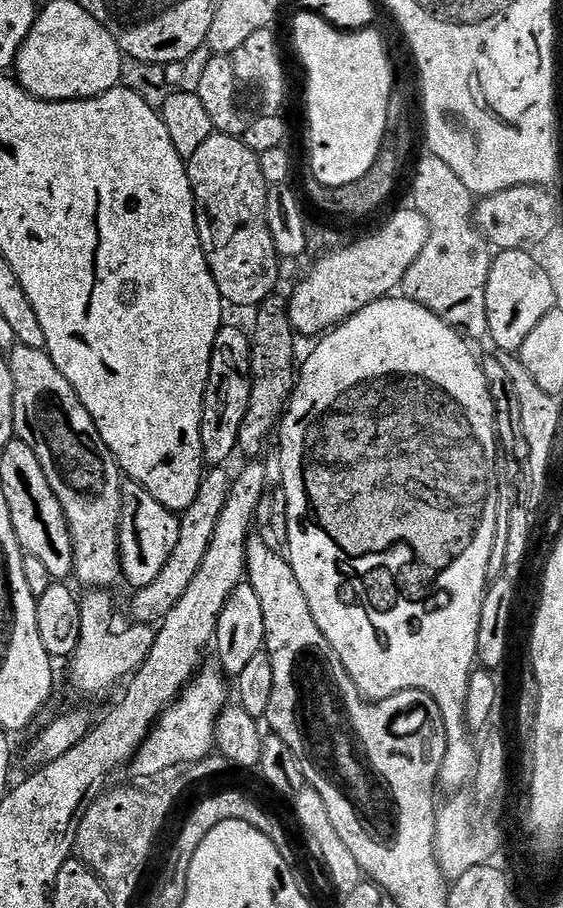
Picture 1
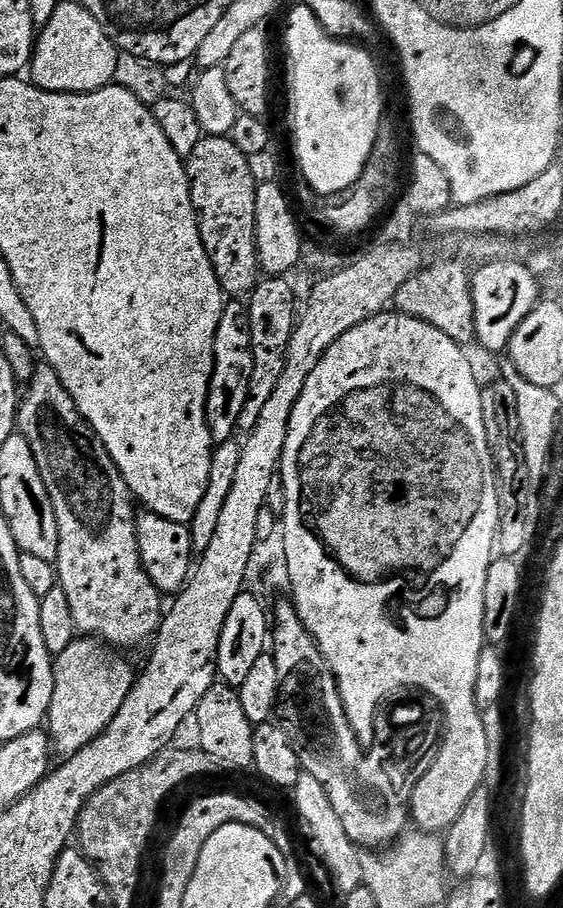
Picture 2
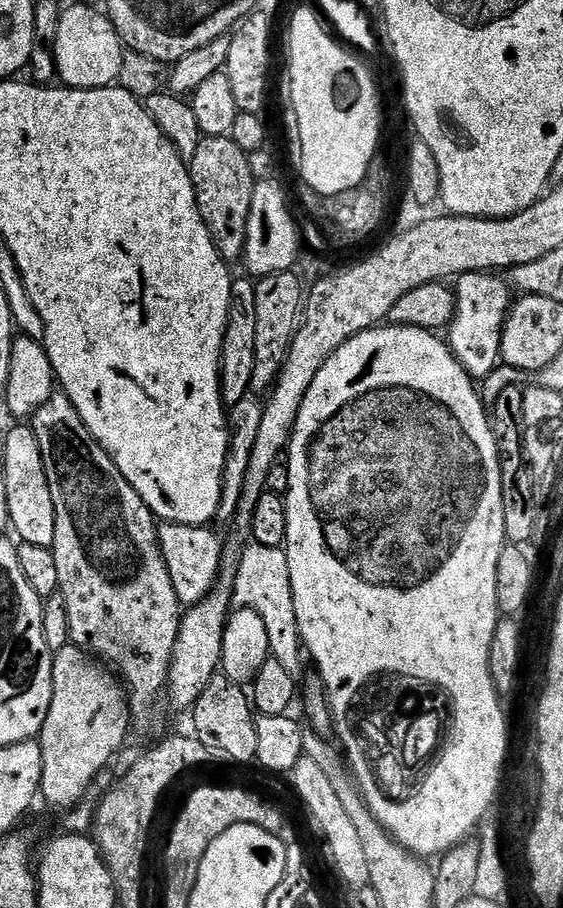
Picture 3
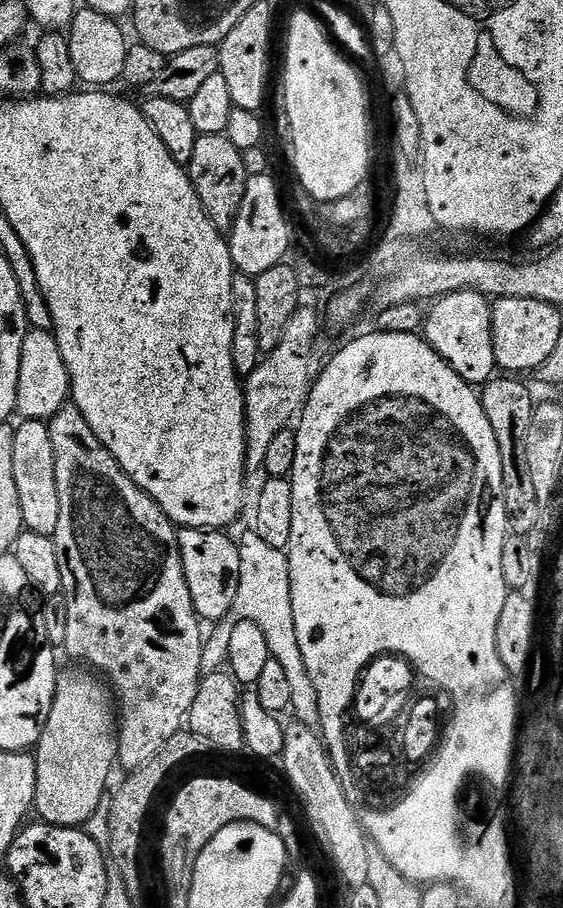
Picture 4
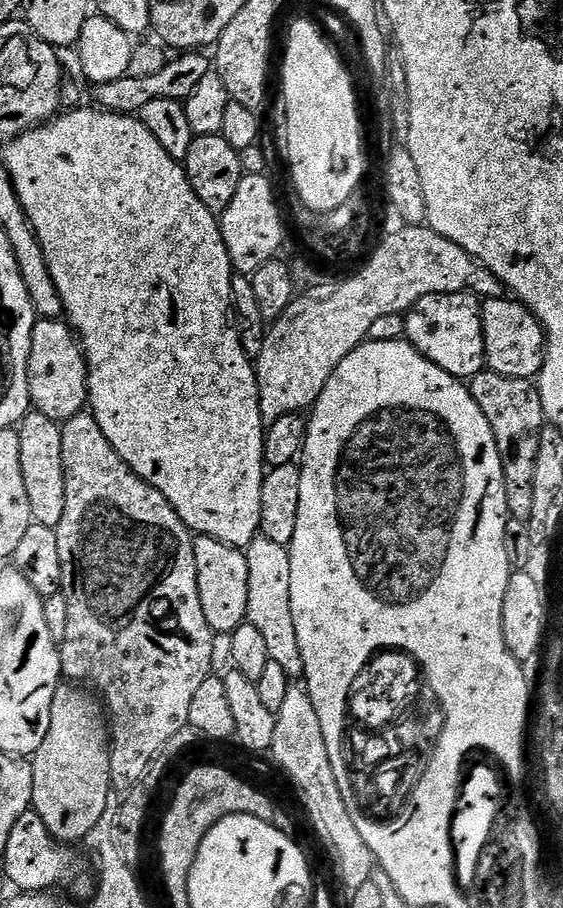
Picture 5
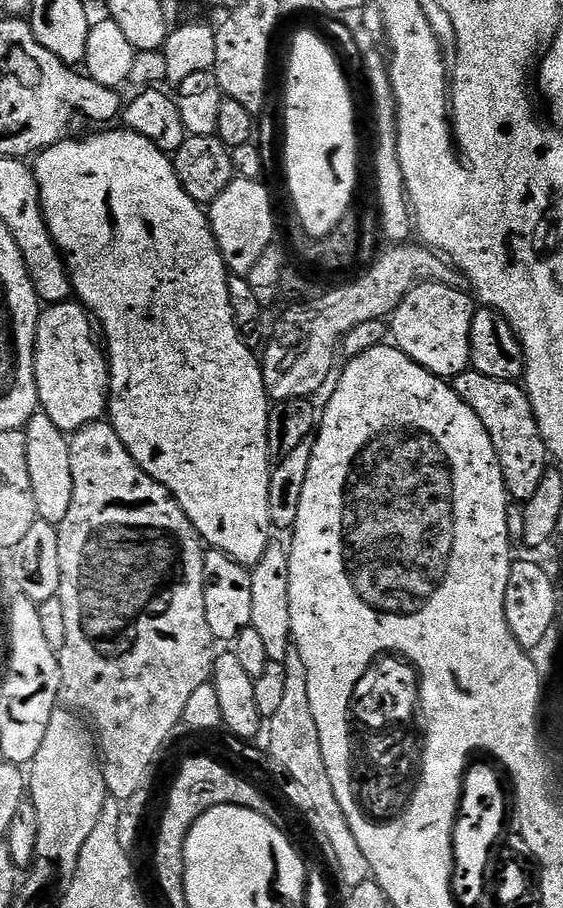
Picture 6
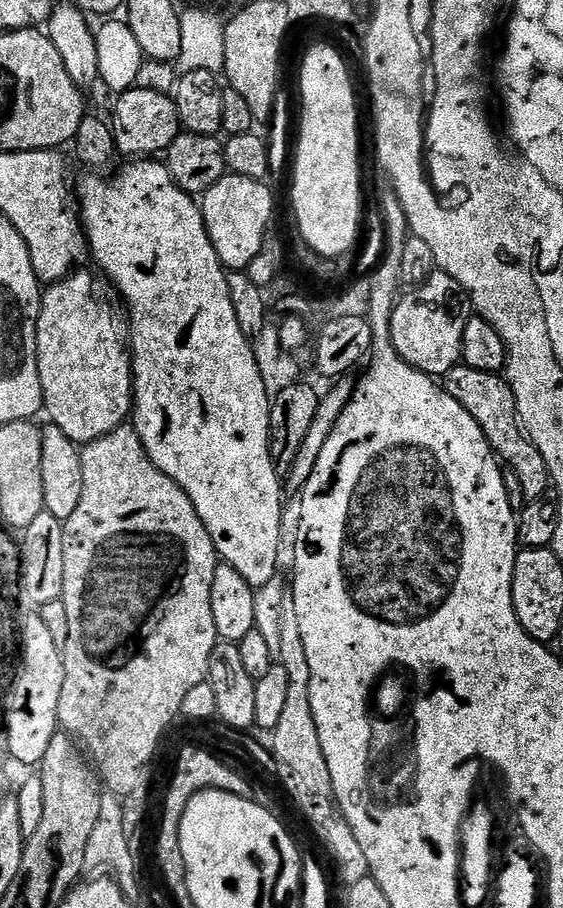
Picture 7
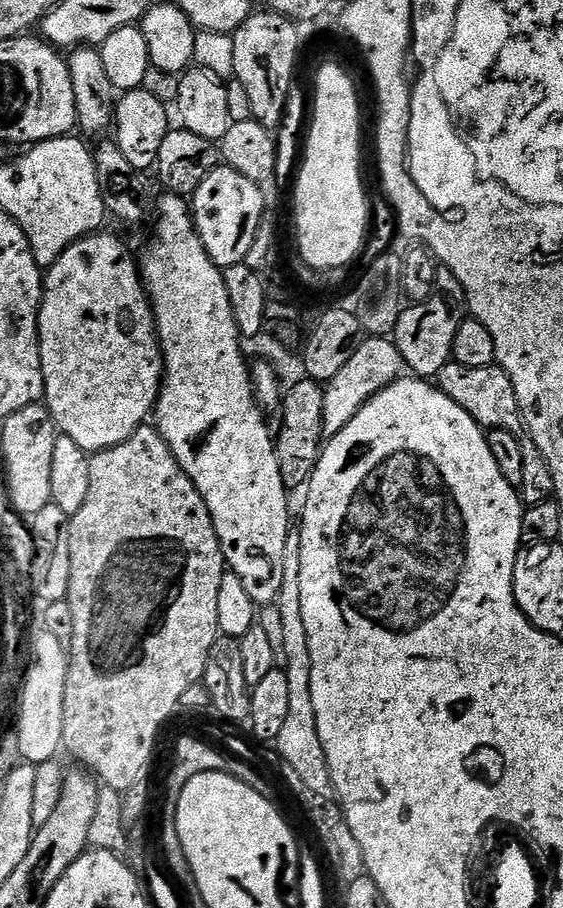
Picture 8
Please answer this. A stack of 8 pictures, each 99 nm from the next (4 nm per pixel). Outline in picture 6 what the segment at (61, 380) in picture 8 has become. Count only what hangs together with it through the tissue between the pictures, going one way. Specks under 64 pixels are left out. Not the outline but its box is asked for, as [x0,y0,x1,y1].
[36,302,110,434]

